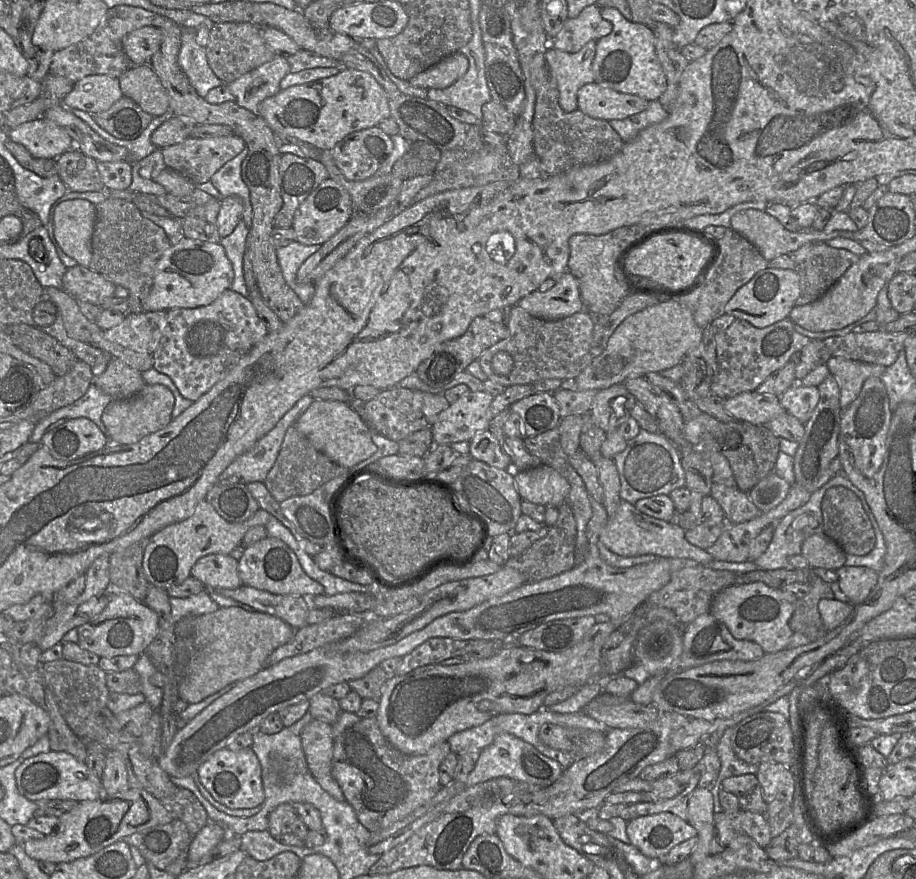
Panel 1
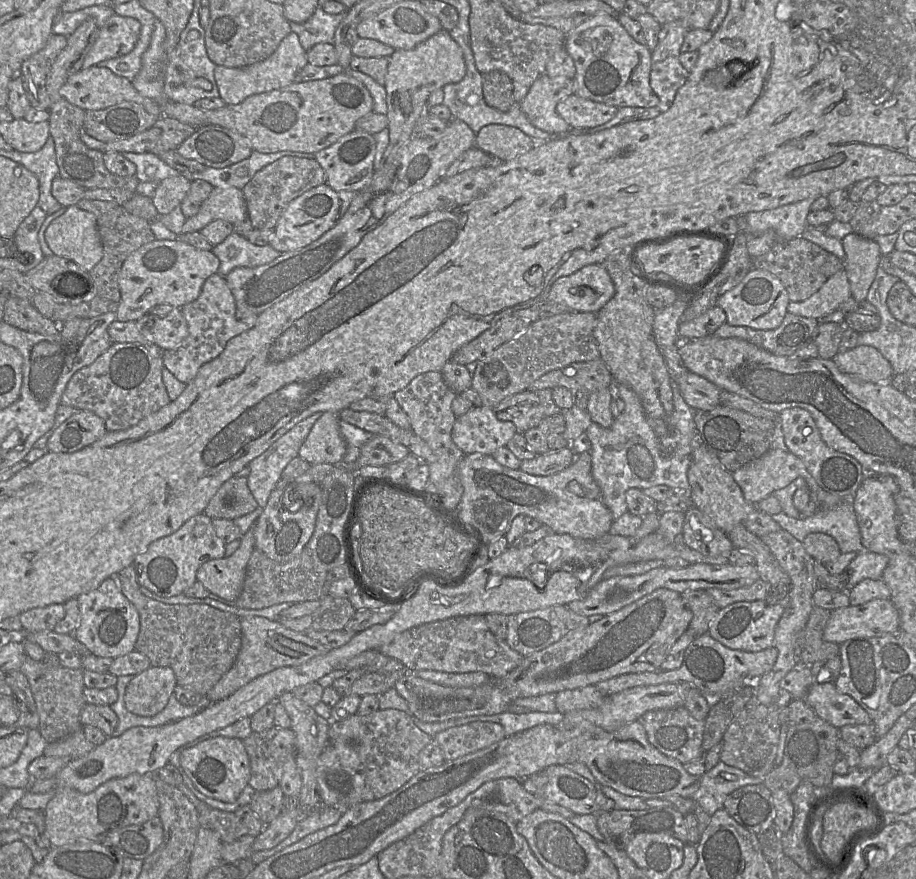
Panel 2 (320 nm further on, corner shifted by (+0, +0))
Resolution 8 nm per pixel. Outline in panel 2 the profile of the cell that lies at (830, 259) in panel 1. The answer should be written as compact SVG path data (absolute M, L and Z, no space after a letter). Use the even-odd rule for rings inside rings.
M801 236L788 241L778 241L767 253L753 258L752 268L767 270L780 279L790 302L802 302L817 292L827 281L822 266L829 252Z

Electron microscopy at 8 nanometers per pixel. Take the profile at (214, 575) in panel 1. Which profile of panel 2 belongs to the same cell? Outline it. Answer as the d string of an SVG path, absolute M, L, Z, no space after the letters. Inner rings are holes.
M252 526L242 535L239 548L231 556L204 563L197 571L197 581L210 593L236 602L242 592L246 568L254 549Z

